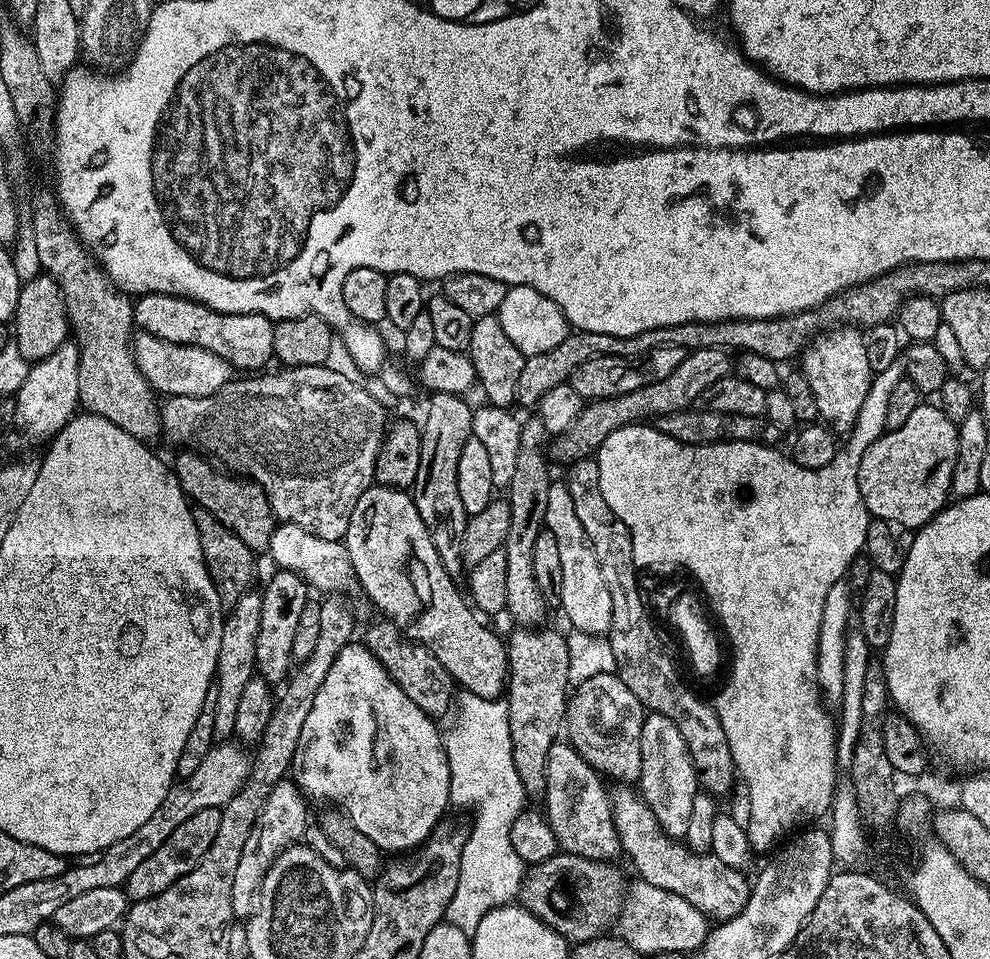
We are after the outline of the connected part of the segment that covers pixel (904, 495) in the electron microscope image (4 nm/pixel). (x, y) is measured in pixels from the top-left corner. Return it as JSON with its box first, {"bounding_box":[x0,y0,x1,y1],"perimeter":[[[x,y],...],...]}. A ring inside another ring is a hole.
{"bounding_box":[858,402,957,530],"perimeter":[[[921,402],[902,426],[887,429],[869,446],[858,466],[858,490],[869,517],[919,530],[938,515],[952,491],[957,427],[935,403]]]}

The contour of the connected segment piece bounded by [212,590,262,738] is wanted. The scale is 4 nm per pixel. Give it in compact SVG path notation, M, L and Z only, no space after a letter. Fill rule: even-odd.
M249 590L238 598L236 604L227 609L222 626L222 646L218 646L216 679L214 681L214 730L217 737L228 738L234 733L234 714L238 714L238 702L242 698L242 686L254 678L256 655L254 646L258 642L258 625L262 619L260 592Z

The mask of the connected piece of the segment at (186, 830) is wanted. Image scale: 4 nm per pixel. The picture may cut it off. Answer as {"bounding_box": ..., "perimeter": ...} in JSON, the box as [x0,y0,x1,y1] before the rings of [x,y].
{"bounding_box":[126,808,219,901],"perimeter":[[[219,808],[198,810],[194,818],[186,818],[186,822],[182,822],[182,826],[178,826],[178,830],[174,830],[174,834],[170,834],[170,838],[166,838],[166,842],[162,842],[162,846],[158,846],[158,850],[150,854],[150,858],[144,859],[135,868],[134,874],[130,874],[126,885],[126,895],[129,901],[154,898],[162,894],[162,890],[174,886],[178,878],[190,874],[190,870],[194,870],[194,866],[200,864],[202,854],[210,850],[210,842],[214,842],[214,837],[218,834],[219,821]]]}

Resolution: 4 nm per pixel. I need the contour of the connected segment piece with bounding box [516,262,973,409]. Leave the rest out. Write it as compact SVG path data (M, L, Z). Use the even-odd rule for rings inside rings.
M968 262L903 264L901 268L895 268L894 271L880 276L877 280L860 284L857 288L849 288L847 292L827 300L818 308L813 308L811 312L797 312L795 316L778 316L775 320L719 320L717 324L666 326L658 330L646 330L630 338L572 330L565 340L554 346L554 350L546 350L546 354L534 354L525 359L522 370L518 374L516 404L519 407L535 409L540 403L542 394L548 393L553 386L569 383L574 370L578 370L582 362L590 362L590 358L595 356L643 358L650 350L658 350L658 346L678 346L685 350L726 348L762 354L762 358L770 358L777 362L792 359L795 361L803 353L808 341L821 330L828 330L833 326L871 326L889 323L899 313L904 301L911 300L913 296L943 298L949 292L971 285L972 268L973 265Z

